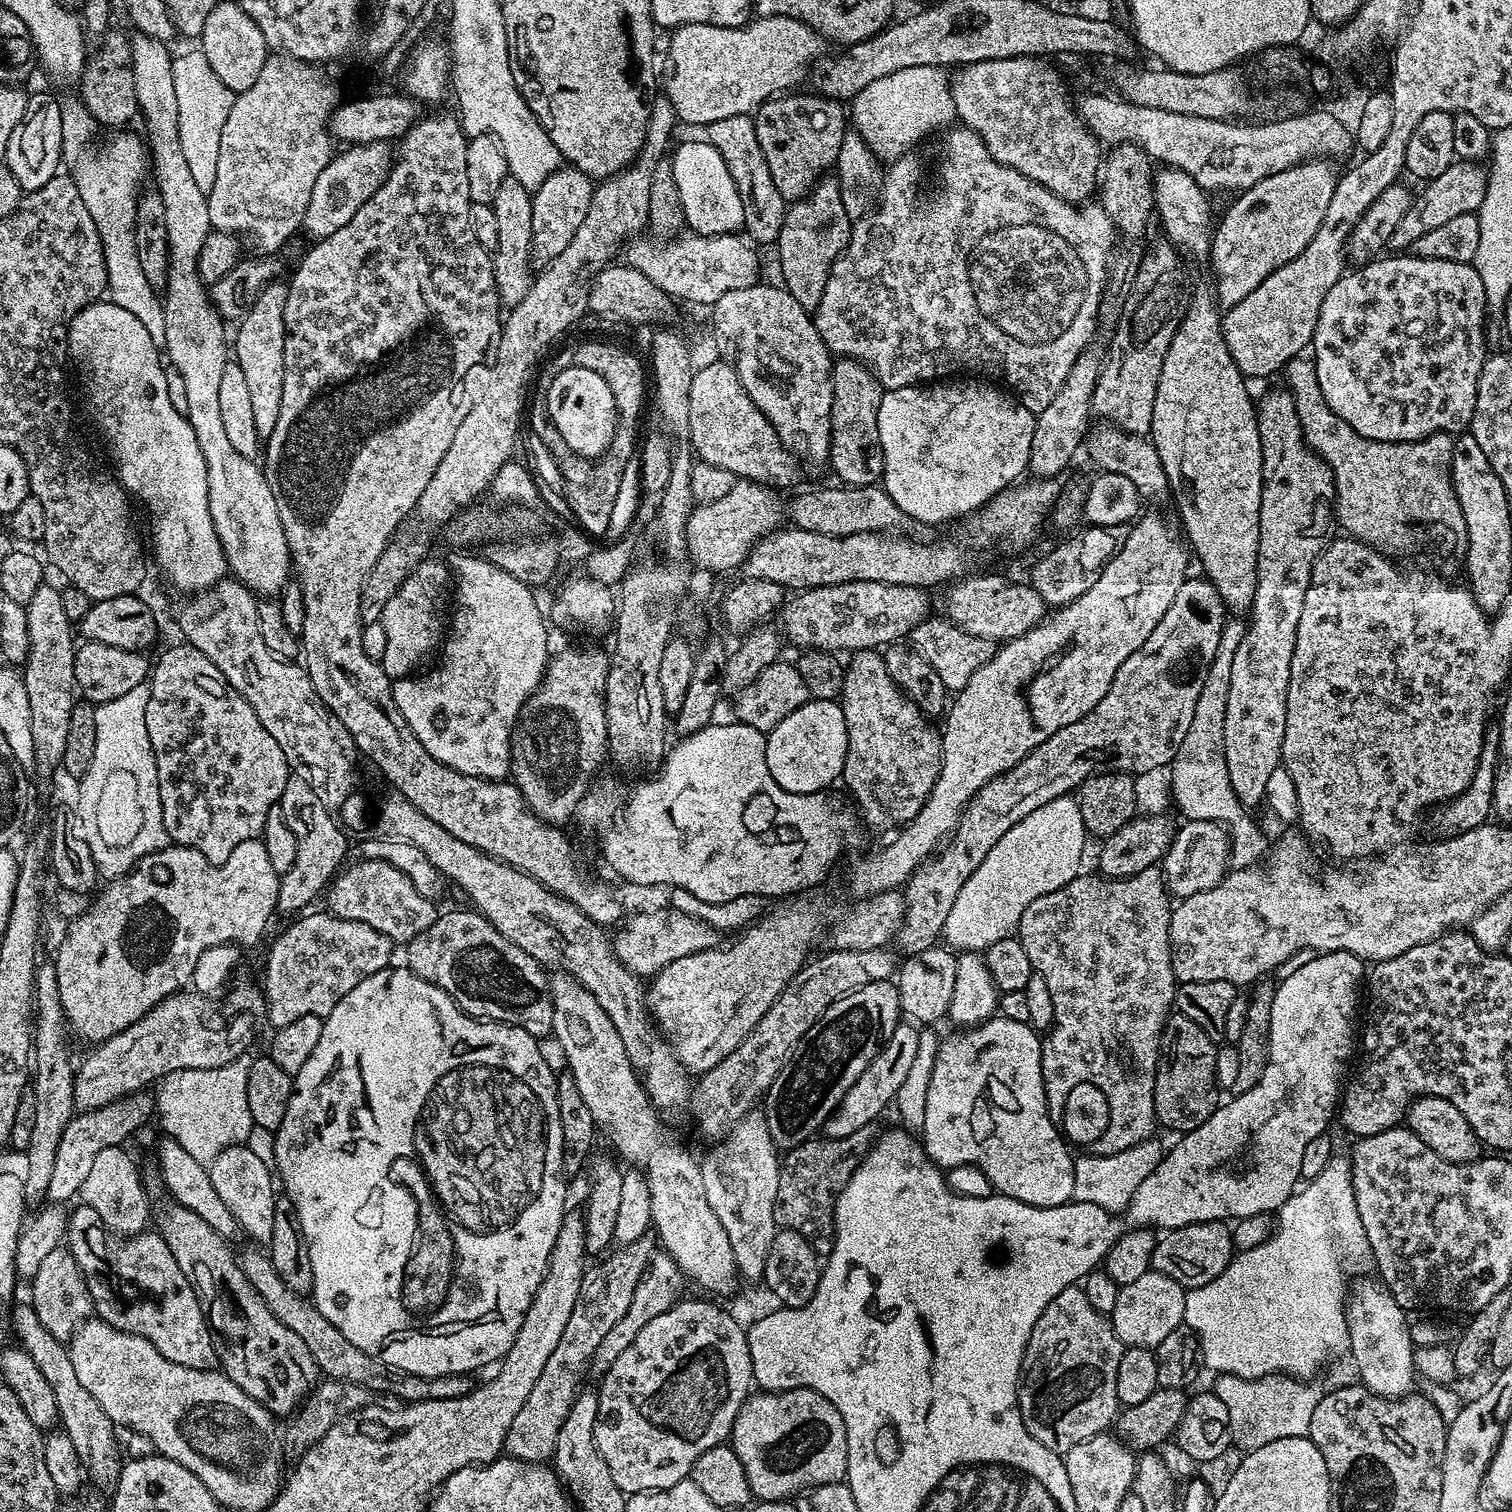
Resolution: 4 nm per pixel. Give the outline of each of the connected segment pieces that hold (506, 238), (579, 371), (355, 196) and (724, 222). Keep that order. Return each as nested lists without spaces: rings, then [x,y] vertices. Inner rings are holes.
[[[509,174],[505,176],[502,186],[498,186],[498,194],[494,194],[491,203],[494,218],[498,221],[498,246],[491,253],[494,282],[500,295],[500,303],[508,310],[518,306],[526,298],[534,279],[532,195],[529,188],[522,186],[521,182]]]
[[[575,366],[563,370],[550,385],[548,404],[554,425],[570,450],[580,456],[599,458],[610,446],[616,433],[616,407],[614,394],[610,394],[610,386],[606,386],[606,378],[602,378],[602,374]]]
[[[374,140],[369,143],[349,145],[344,150],[346,151],[342,153],[339,151],[336,155],[333,155],[331,162],[323,168],[322,173],[318,174],[317,181],[314,182],[302,225],[303,231],[312,236],[311,239],[324,239],[329,237],[330,234],[337,233],[342,226],[346,226],[346,223],[354,218],[354,214],[384,185],[391,172],[394,163],[394,148],[387,140]]]
[[[707,139],[686,140],[673,149],[670,159],[682,201],[685,225],[700,236],[719,236],[739,231],[744,224],[741,196],[725,159]]]

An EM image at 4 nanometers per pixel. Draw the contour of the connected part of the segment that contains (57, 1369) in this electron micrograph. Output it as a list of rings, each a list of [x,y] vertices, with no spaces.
[[[17,1303],[10,1312],[10,1325],[16,1331],[16,1336],[24,1351],[30,1354],[30,1358],[34,1358],[34,1362],[38,1365],[38,1370],[42,1370],[46,1382],[50,1386],[50,1390],[54,1390],[54,1402],[58,1402],[58,1410],[60,1411],[59,1427],[74,1442],[74,1450],[78,1450],[78,1458],[84,1464],[84,1470],[89,1481],[92,1480],[96,1484],[115,1485],[122,1467],[122,1459],[120,1460],[120,1448],[122,1452],[122,1444],[116,1441],[117,1425],[113,1424],[112,1419],[106,1414],[106,1410],[102,1410],[98,1398],[94,1398],[94,1394],[90,1394],[90,1390],[86,1390],[86,1386],[82,1386],[82,1381],[78,1379],[78,1374],[74,1370],[74,1362],[70,1362],[70,1354],[68,1353],[68,1344],[65,1341],[54,1338],[54,1334],[50,1334],[50,1330],[46,1330],[46,1326],[42,1326],[42,1322],[38,1322],[38,1314],[32,1309],[31,1303]]]

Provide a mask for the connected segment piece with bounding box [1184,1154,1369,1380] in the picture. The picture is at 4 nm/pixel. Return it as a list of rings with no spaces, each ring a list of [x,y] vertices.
[[[1333,1155],[1332,1160],[1318,1174],[1315,1180],[1307,1181],[1299,1190],[1293,1192],[1280,1209],[1274,1220],[1272,1235],[1265,1244],[1254,1246],[1250,1250],[1239,1253],[1228,1265],[1226,1271],[1218,1274],[1214,1282],[1206,1282],[1201,1288],[1189,1288],[1184,1294],[1184,1324],[1200,1341],[1200,1359],[1205,1369],[1209,1368],[1212,1374],[1225,1376],[1241,1376],[1247,1380],[1257,1380],[1263,1376],[1283,1374],[1293,1378],[1312,1378],[1312,1375],[1327,1362],[1331,1356],[1336,1356],[1340,1351],[1348,1348],[1348,1313],[1346,1311],[1346,1297],[1350,1291],[1350,1280],[1344,1277],[1344,1263],[1351,1256],[1369,1255],[1368,1239],[1362,1228],[1362,1218],[1358,1216],[1358,1206],[1352,1185],[1352,1165],[1347,1155]]]

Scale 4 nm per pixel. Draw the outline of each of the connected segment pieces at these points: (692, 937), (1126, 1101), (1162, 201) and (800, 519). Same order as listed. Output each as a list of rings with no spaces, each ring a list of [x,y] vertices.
[[[671,906],[630,916],[615,929],[615,932],[617,931],[616,937],[614,934],[610,941],[612,950],[618,959],[641,978],[651,978],[670,962],[715,947],[718,942],[718,939],[716,940],[718,937],[716,929]]]
[[[1159,867],[1147,868],[1124,880],[1105,878],[1099,874],[1076,876],[1066,886],[1042,898],[1034,898],[1030,906],[1021,908],[1018,939],[1033,969],[1040,973],[1053,995],[1053,1022],[1042,1040],[1042,1078],[1048,1112],[1059,1122],[1066,1106],[1066,1094],[1078,1082],[1090,1082],[1106,1094],[1110,1106],[1110,1122],[1106,1134],[1090,1148],[1095,1155],[1118,1154],[1141,1144],[1158,1128],[1154,1090],[1159,1066],[1160,1037],[1176,1003],[1178,981],[1172,969],[1170,942],[1170,893],[1166,877]]]
[[[1164,166],[1155,173],[1152,195],[1154,212],[1157,217],[1160,215],[1160,224],[1164,227],[1163,235],[1166,239],[1175,244],[1177,249],[1185,253],[1188,251],[1194,259],[1207,261],[1214,235],[1214,219],[1212,220],[1212,210],[1208,206],[1209,193],[1201,189],[1198,182],[1180,168]]]
[[[867,484],[865,488],[835,486],[820,488],[817,492],[800,492],[792,501],[787,501],[786,516],[795,527],[827,536],[850,536],[863,532],[900,534],[910,524],[908,515],[890,498],[882,486]]]

